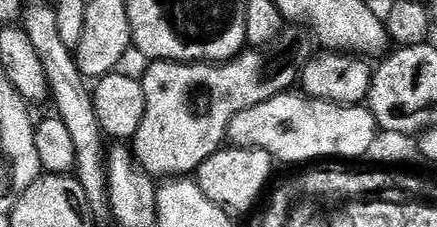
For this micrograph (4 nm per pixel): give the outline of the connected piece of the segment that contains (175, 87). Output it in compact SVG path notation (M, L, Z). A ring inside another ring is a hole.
M277 40L269 45L259 48L248 48L243 52L231 58L228 62L219 64L201 64L199 62L157 62L149 61L148 67L142 79L144 91L146 92L146 116L142 116L142 124L138 127L138 132L130 140L130 149L136 155L136 162L147 172L153 176L159 174L168 174L164 176L192 176L195 175L196 169L200 167L209 156L216 153L225 145L228 129L230 128L230 120L234 120L234 116L238 112L242 112L246 108L254 108L254 104L262 104L266 100L270 100L274 96L291 91L297 85L300 77L300 72L304 68L306 61L306 53L300 46L295 46L294 43L288 42L283 46L283 41Z

